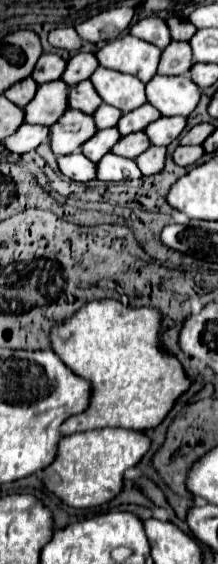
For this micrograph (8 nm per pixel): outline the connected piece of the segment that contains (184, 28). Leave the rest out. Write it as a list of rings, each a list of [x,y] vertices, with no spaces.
[[[172,16],[172,18],[166,20],[166,24],[170,26],[170,36],[172,36],[172,40],[190,40],[190,38],[194,36],[194,32],[196,32],[194,24],[190,24],[186,18],[176,18],[176,16]]]

